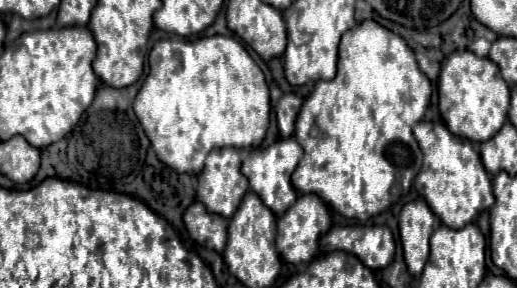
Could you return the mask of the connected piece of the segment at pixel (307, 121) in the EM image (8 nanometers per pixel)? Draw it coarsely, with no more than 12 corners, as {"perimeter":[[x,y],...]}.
{"perimeter":[[373,19],[297,115],[291,177],[367,221],[411,189],[431,81]]}

